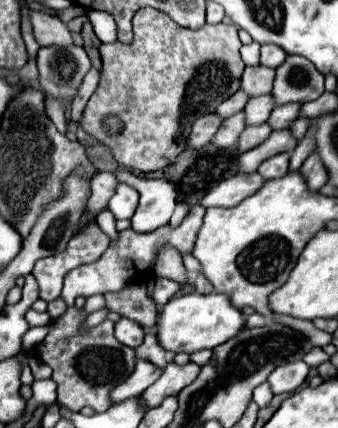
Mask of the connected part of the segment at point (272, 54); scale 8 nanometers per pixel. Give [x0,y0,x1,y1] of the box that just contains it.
[260,44,286,68]

